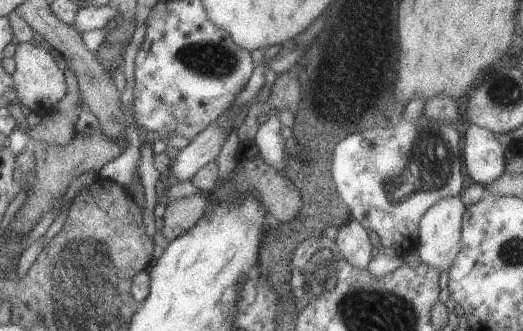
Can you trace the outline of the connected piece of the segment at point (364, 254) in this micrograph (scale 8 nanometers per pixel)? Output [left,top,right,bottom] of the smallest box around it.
[335,219,373,270]

